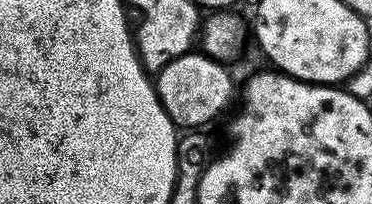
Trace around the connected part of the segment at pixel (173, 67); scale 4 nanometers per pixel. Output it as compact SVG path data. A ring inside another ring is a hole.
M188 52L177 56L173 61L165 64L163 68L158 70L154 75L153 85L157 96L159 97L159 103L165 108L165 112L169 115L174 115L175 102L183 102L183 122L187 128L199 128L203 121L211 122L219 113L223 110L223 102L232 98L234 92L236 95L237 86L235 90L235 82L231 79L231 74L226 70L222 61L216 61L214 58L207 57L203 52Z

